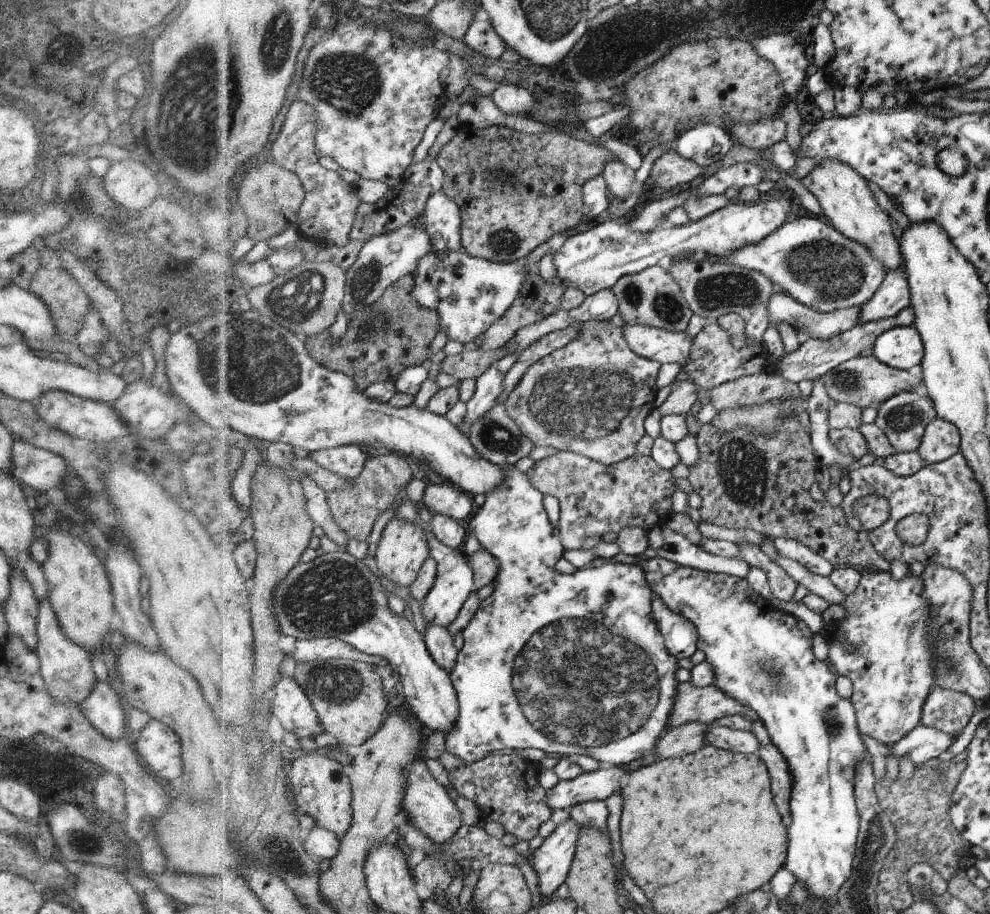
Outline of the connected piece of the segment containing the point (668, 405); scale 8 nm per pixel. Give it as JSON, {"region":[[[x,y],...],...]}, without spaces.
{"region":[[[677,380],[671,384],[672,391],[657,404],[661,416],[685,415],[698,402],[698,387],[687,380]]]}

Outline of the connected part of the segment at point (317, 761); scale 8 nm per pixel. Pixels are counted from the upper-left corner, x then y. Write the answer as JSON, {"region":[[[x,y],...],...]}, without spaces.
{"region":[[[321,750],[308,752],[306,756],[298,758],[290,772],[290,782],[294,787],[295,798],[299,808],[316,819],[318,826],[325,829],[337,832],[343,836],[346,832],[350,832],[352,822],[354,822],[354,806],[352,806],[352,782],[351,776],[348,776],[344,770],[345,764],[338,762],[338,760],[330,758],[328,755],[322,753]]]}

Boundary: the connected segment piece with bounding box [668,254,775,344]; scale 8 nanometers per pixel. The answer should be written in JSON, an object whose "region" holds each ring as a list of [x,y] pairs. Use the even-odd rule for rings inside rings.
{"region":[[[701,254],[672,260],[668,272],[680,285],[694,314],[714,321],[722,315],[738,312],[745,322],[744,336],[748,340],[752,339],[755,344],[761,342],[769,325],[766,305],[775,288],[764,273],[746,270],[722,261],[714,262]]]}

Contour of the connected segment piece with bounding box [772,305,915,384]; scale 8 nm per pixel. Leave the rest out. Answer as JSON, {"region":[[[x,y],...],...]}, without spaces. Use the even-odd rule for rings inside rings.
{"region":[[[912,305],[901,310],[896,316],[879,320],[878,322],[869,322],[857,324],[854,328],[837,334],[828,340],[820,339],[802,339],[802,344],[798,350],[795,350],[775,364],[773,373],[782,375],[787,381],[798,384],[800,380],[815,380],[826,374],[829,370],[836,368],[839,364],[853,359],[854,357],[865,357],[873,354],[875,340],[886,331],[894,327],[910,327],[915,319],[915,312]]]}

